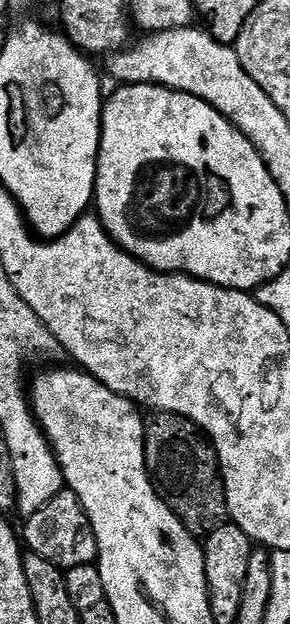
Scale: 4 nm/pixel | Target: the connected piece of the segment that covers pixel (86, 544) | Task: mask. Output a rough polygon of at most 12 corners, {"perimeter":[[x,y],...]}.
{"perimeter":[[73,490],[26,518],[30,552],[61,570],[96,564],[99,548]]}

